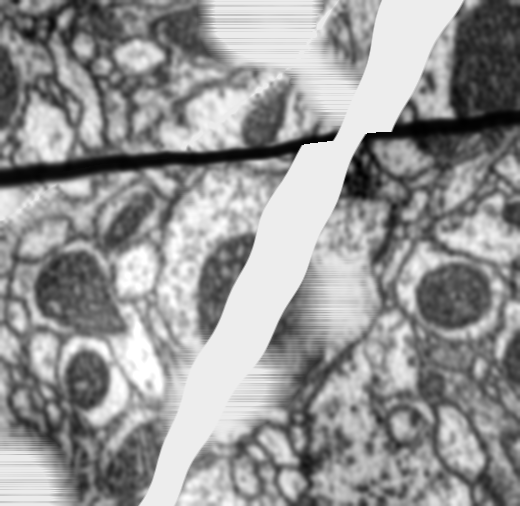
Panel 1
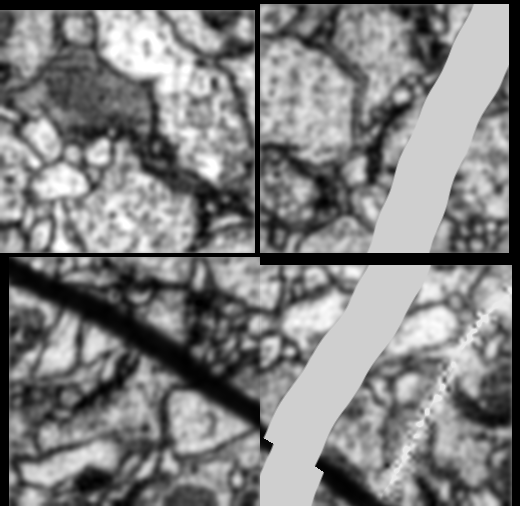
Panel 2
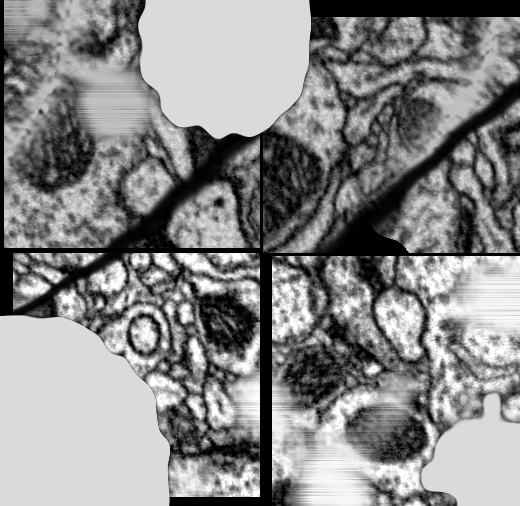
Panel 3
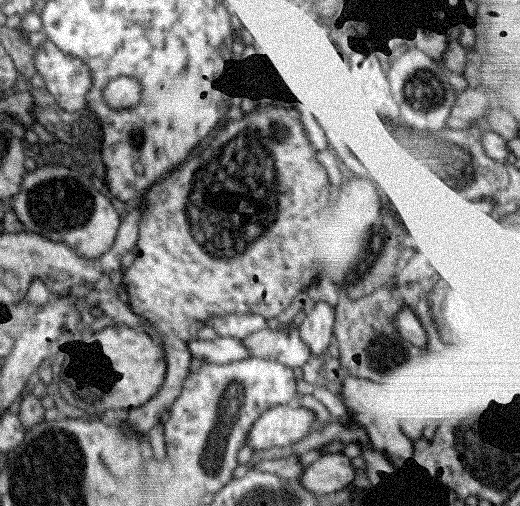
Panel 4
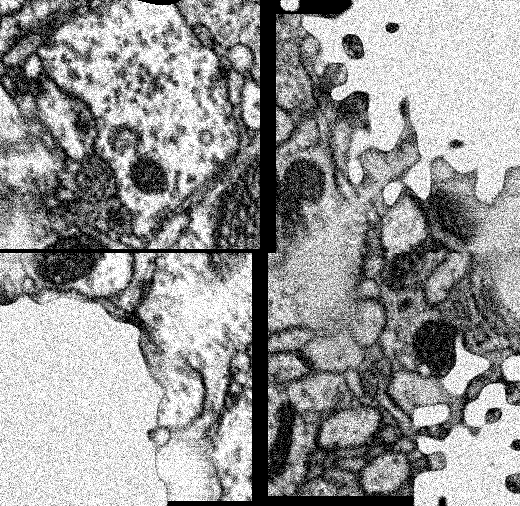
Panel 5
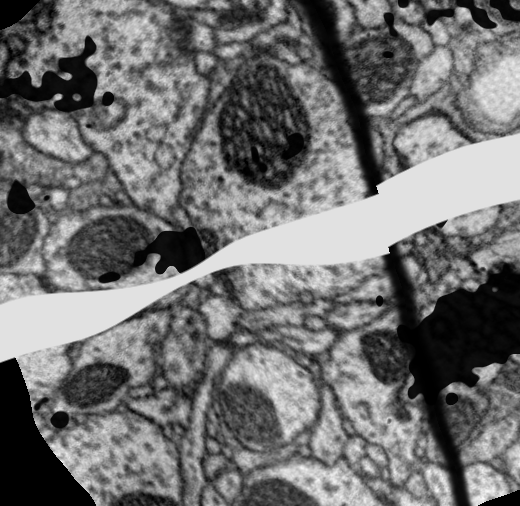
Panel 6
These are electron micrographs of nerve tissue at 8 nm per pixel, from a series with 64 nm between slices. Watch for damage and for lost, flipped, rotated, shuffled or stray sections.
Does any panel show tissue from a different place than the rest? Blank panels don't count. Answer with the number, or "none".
2

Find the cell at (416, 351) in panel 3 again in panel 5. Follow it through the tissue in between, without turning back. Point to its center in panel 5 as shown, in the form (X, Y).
(71, 122)

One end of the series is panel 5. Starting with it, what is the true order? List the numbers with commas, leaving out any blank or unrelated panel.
5, 4, 1, 6, 3

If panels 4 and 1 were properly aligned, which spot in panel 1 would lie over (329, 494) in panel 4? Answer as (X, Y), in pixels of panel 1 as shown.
(149, 37)

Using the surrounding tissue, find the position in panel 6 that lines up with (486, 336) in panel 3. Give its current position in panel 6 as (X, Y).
(140, 98)

